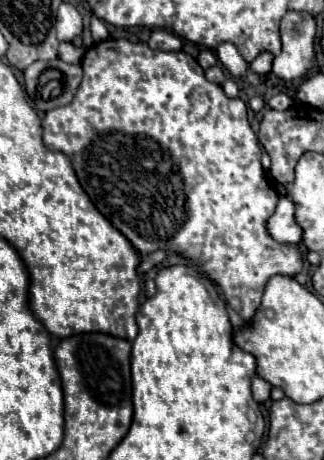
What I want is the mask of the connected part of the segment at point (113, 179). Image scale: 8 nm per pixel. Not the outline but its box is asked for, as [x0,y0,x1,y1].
[43,40,303,322]

